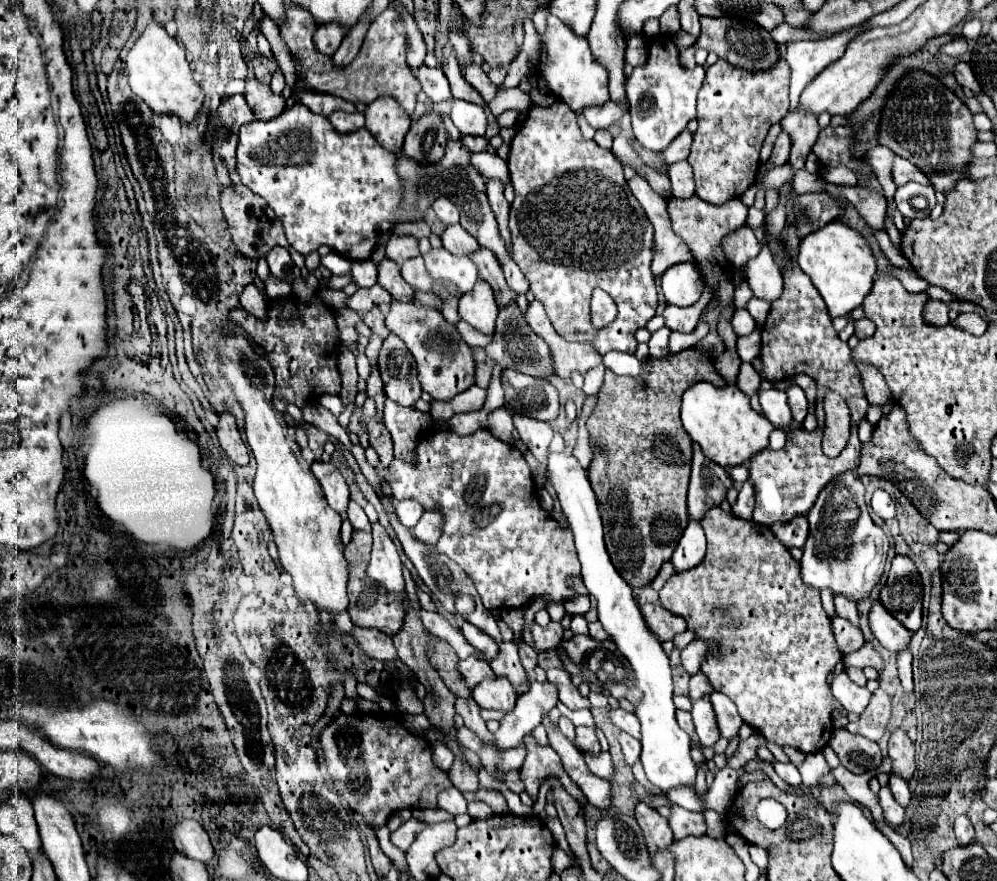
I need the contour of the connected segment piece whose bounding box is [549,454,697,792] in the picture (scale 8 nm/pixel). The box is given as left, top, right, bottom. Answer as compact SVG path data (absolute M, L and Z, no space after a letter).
M549 454L549 472L551 472L551 482L557 490L559 504L575 536L583 582L589 594L597 598L599 622L613 636L613 642L617 644L619 652L631 662L637 688L643 692L643 700L637 706L635 714L641 720L641 732L643 732L641 760L645 766L645 774L649 782L661 792L669 792L671 788L683 786L685 780L689 780L689 786L695 786L697 764L691 758L691 740L687 732L683 732L675 720L673 680L671 680L669 658L663 652L661 642L655 640L655 634L651 634L651 630L645 628L641 610L631 596L633 594L631 586L619 576L619 572L609 560L609 554L603 542L603 524L601 524L597 500L587 480L587 474L573 456L565 456L565 454Z

